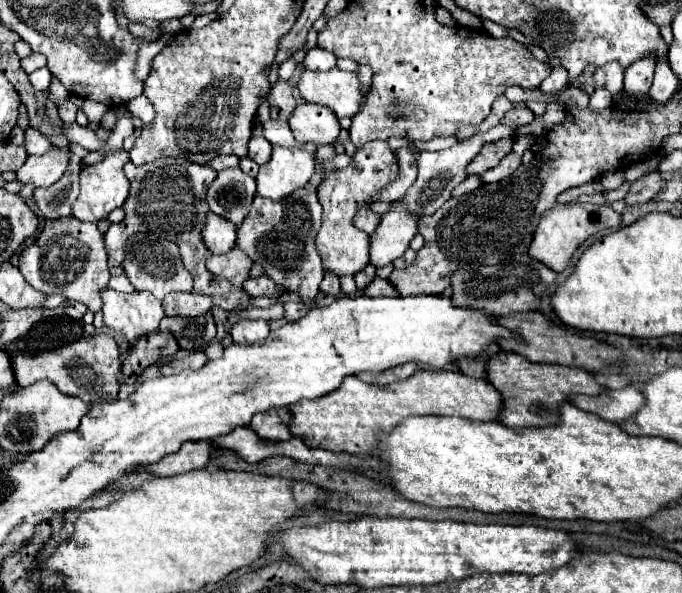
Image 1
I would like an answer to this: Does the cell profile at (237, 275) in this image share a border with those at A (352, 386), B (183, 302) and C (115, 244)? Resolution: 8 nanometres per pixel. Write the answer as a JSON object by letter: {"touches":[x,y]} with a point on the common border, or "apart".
{"A":"apart","B":"apart","C":{"touches":[219,275]}}

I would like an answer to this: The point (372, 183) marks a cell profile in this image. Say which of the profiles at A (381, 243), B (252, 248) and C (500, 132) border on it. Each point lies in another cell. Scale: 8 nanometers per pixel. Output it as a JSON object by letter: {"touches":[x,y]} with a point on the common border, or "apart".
{"A":{"touches":[369,248]},"B":{"touches":[318,230]},"C":{"touches":[388,146]}}

